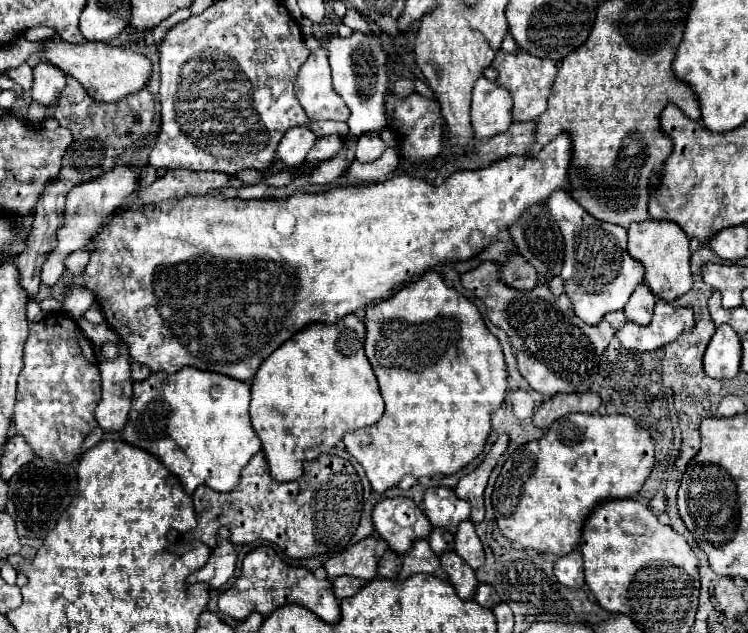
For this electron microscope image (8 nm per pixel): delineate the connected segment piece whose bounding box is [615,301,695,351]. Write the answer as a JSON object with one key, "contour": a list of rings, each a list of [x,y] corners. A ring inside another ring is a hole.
{"contour":[[[657,301],[653,321],[647,327],[625,323],[615,337],[621,341],[623,347],[635,351],[655,351],[673,343],[681,333],[691,331],[695,327],[693,311],[685,307],[675,307],[665,301]]]}

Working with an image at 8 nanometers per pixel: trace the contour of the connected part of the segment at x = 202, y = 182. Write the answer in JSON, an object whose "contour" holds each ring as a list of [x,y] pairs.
{"contour":[[[171,169],[165,177],[157,179],[149,187],[139,189],[141,205],[155,205],[167,199],[181,199],[185,195],[207,195],[209,191],[223,189],[229,183],[229,175],[213,173],[213,171],[187,171],[187,169]]]}

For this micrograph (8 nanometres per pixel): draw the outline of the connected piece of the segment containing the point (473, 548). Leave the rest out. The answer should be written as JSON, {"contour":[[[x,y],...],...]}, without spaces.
{"contour":[[[467,519],[463,521],[463,525],[459,525],[457,533],[455,533],[455,553],[459,553],[459,557],[471,567],[471,569],[479,569],[485,561],[485,553],[481,547],[481,541],[475,533],[473,523]]]}

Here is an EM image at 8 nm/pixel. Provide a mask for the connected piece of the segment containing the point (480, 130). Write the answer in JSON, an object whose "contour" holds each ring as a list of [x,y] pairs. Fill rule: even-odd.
{"contour":[[[481,77],[473,89],[471,123],[477,139],[495,137],[511,125],[511,93],[497,81]]]}

